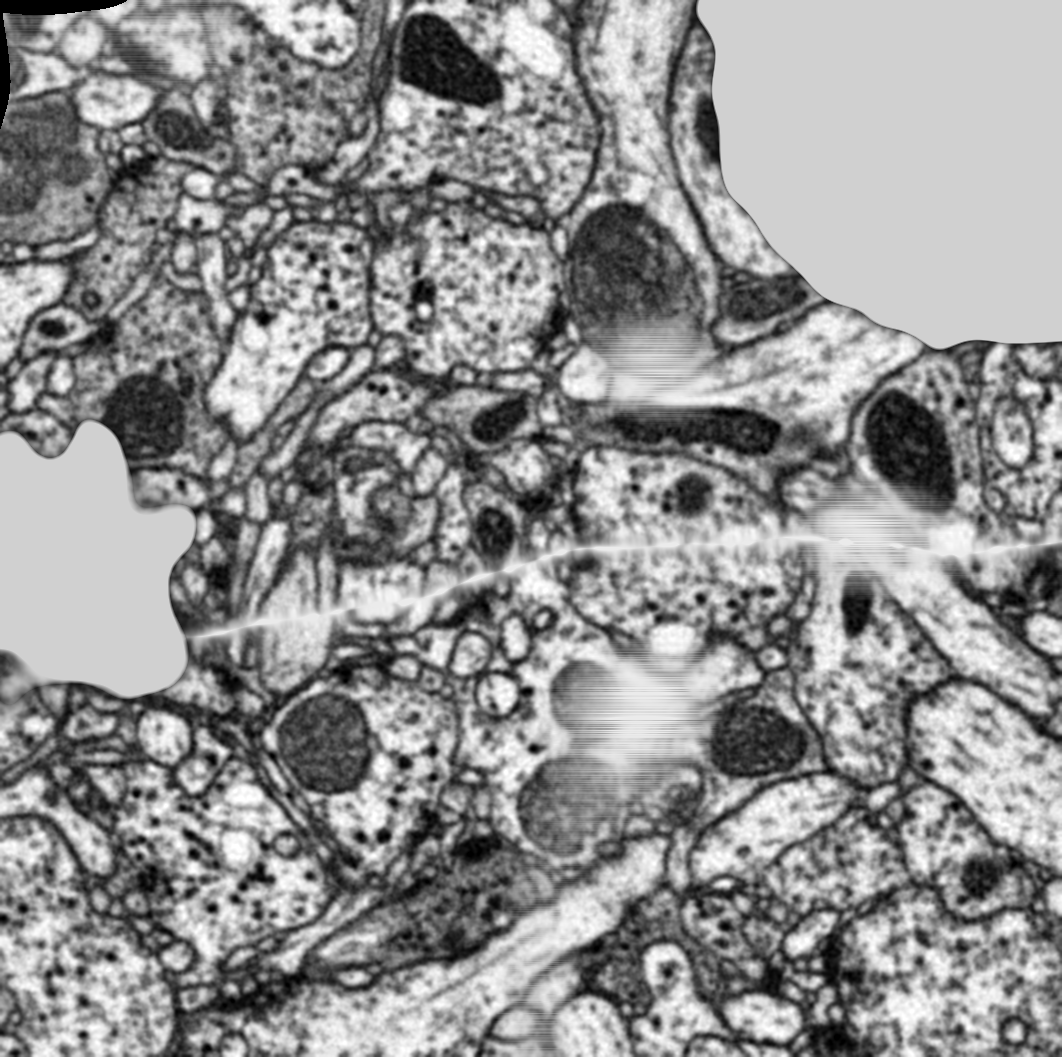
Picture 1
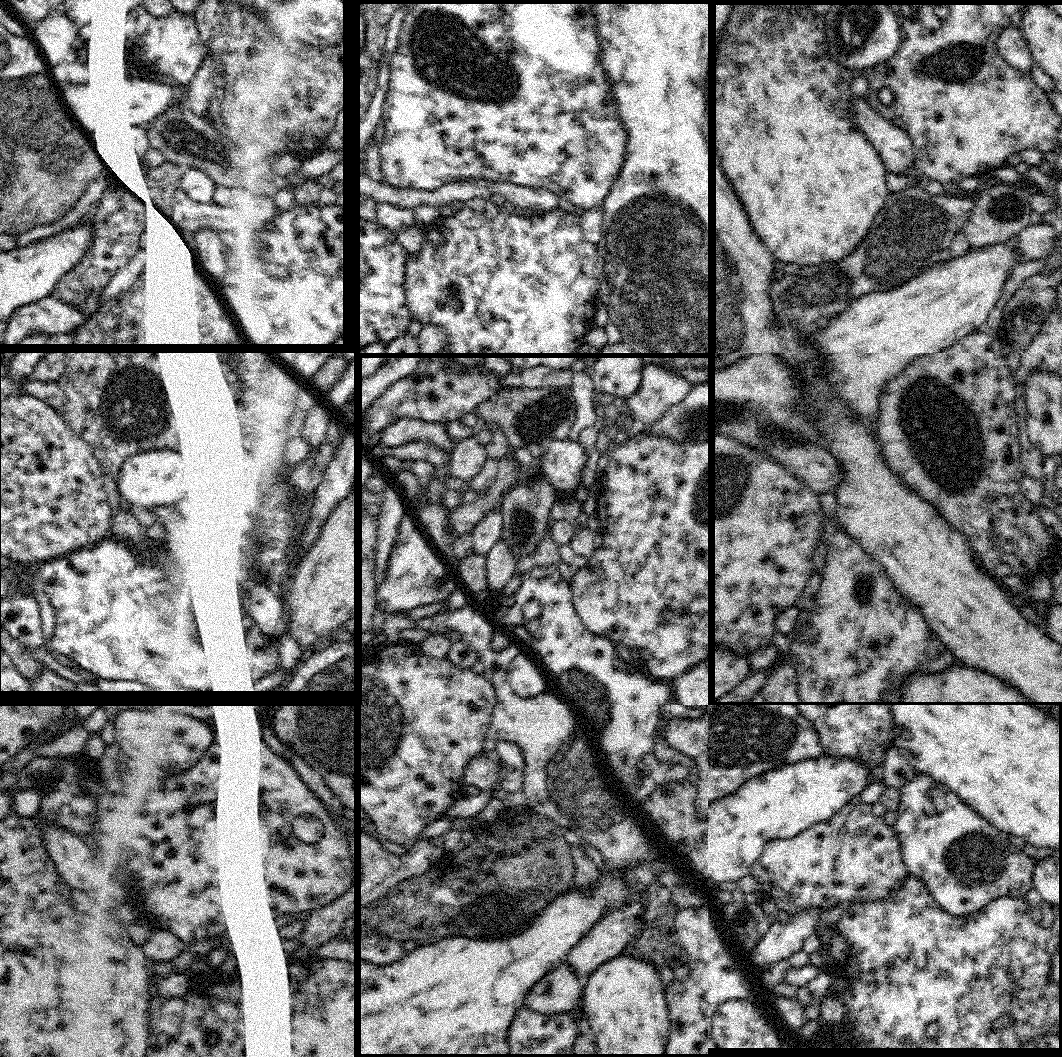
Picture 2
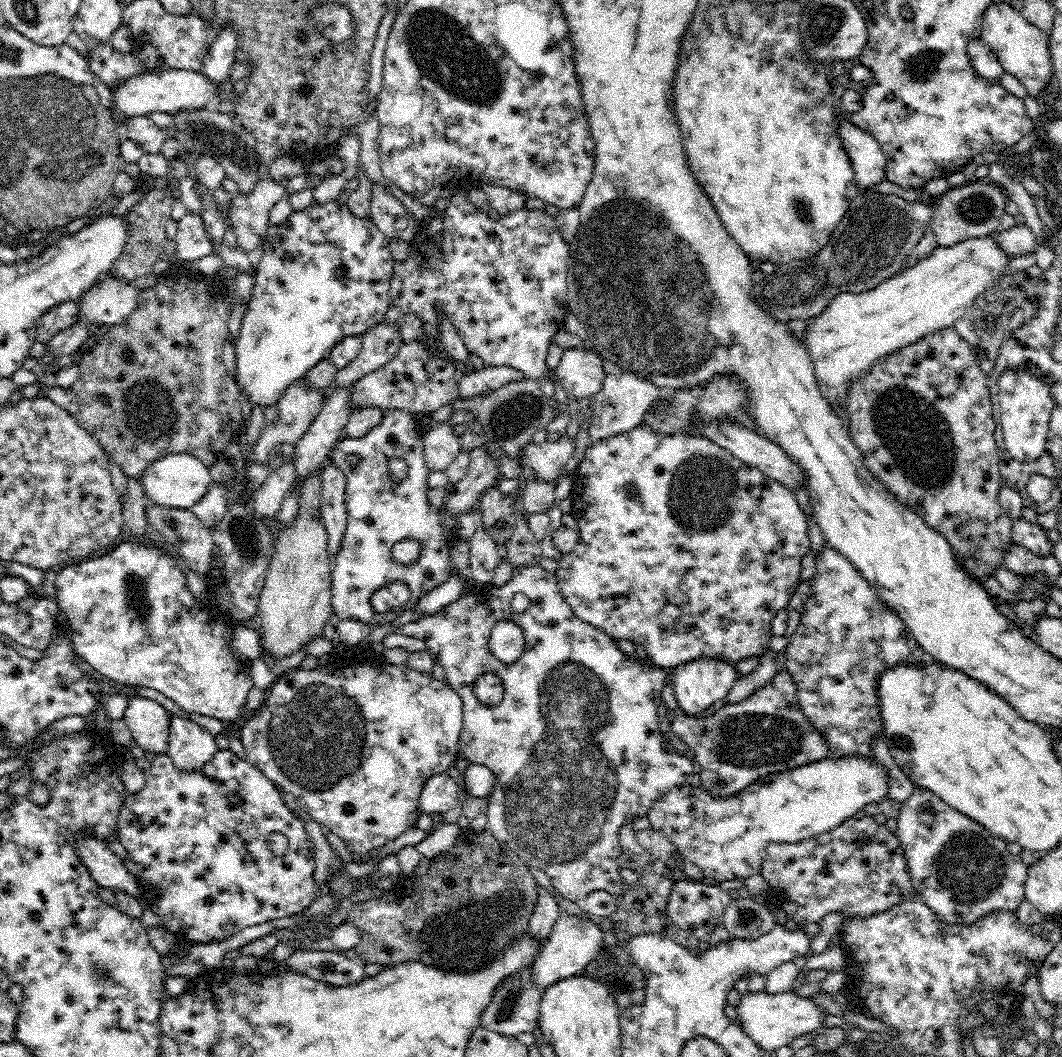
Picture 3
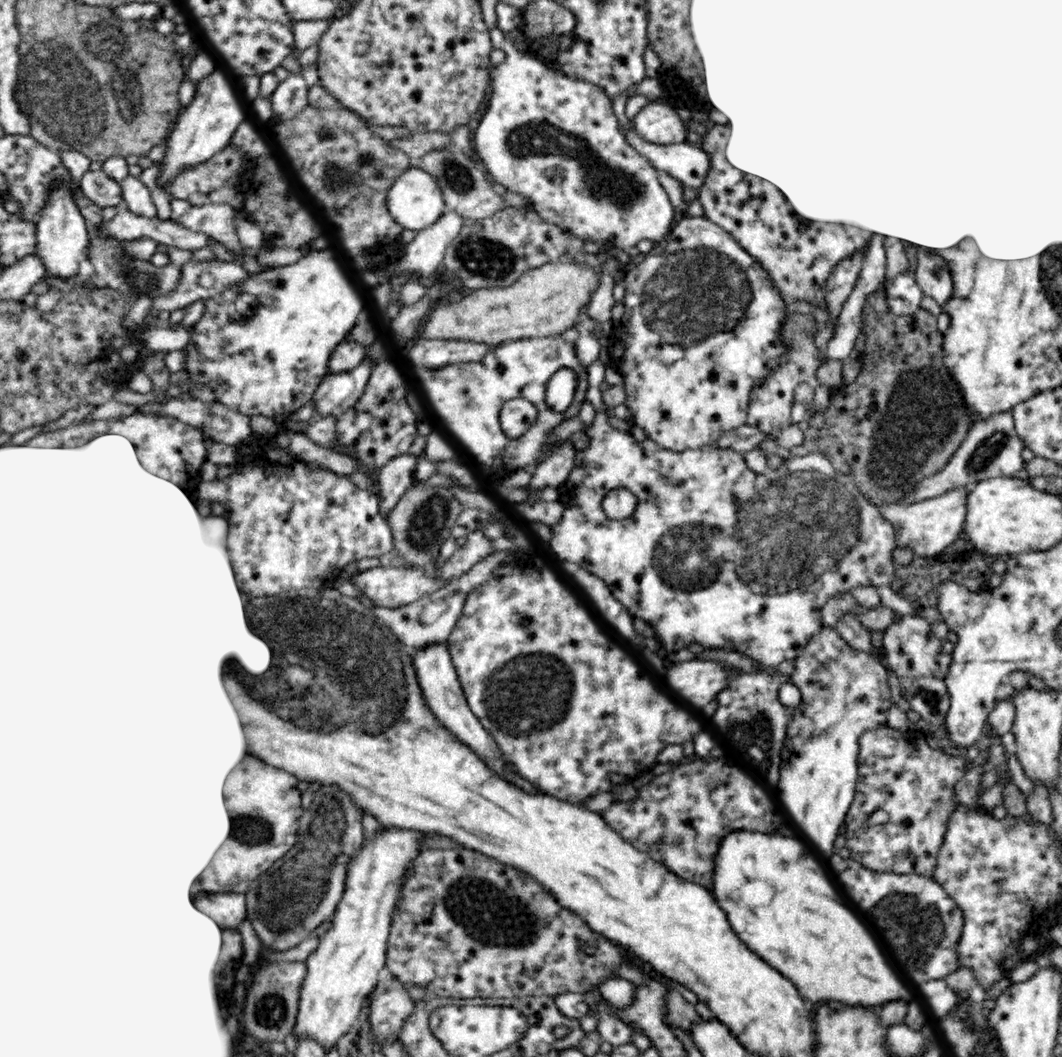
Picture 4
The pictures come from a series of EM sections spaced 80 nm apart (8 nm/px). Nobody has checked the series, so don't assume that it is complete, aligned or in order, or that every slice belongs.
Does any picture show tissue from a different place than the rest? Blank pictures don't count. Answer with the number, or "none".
none

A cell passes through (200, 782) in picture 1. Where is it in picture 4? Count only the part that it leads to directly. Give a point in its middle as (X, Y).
(690, 165)

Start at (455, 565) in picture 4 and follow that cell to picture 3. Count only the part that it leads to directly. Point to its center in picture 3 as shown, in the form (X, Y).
(546, 459)

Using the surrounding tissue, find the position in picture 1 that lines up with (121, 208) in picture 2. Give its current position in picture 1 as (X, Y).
(133, 217)

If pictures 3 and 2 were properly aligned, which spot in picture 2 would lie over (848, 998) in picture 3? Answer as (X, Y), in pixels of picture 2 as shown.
(843, 993)

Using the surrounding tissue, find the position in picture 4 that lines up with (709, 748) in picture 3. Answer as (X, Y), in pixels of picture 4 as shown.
(754, 690)

